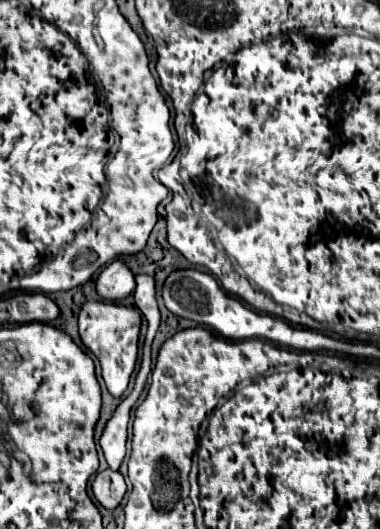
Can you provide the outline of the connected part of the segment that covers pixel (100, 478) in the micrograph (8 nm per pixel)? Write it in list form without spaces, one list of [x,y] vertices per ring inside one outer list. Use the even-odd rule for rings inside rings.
[[[100,471],[92,481],[92,493],[102,507],[116,509],[126,493],[126,481],[120,471]]]

